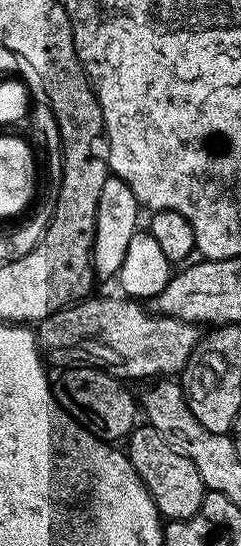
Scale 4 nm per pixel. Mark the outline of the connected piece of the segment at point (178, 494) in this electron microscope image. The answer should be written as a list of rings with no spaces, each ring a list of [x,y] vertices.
[[[150,426],[136,427],[130,433],[126,444],[127,457],[130,458],[131,465],[135,467],[135,473],[139,475],[143,485],[149,490],[160,517],[168,521],[193,518],[205,495],[201,474],[197,474],[197,466],[193,466],[193,462],[189,462],[185,454],[178,452],[156,428]]]

